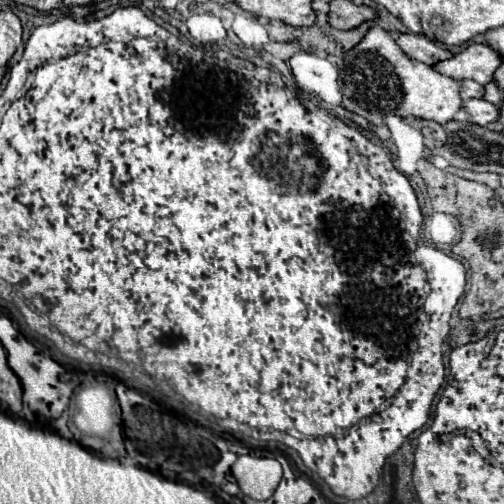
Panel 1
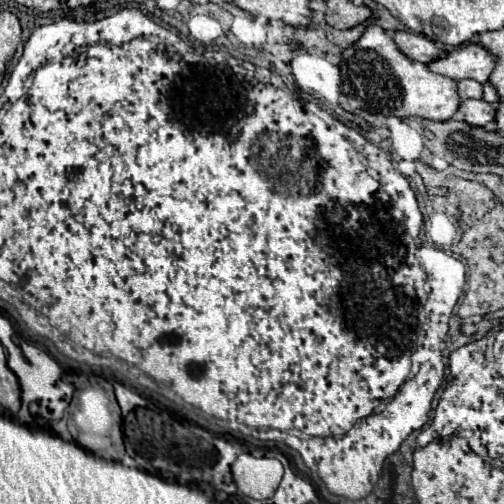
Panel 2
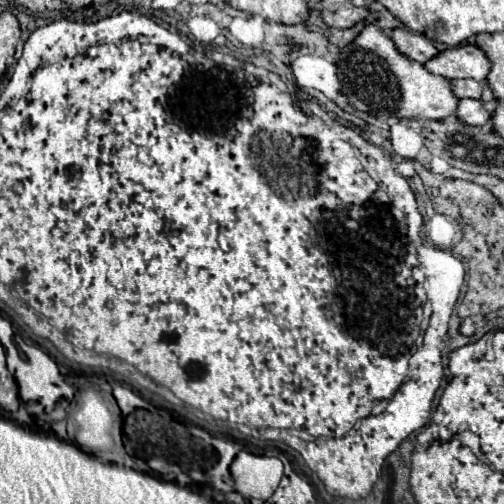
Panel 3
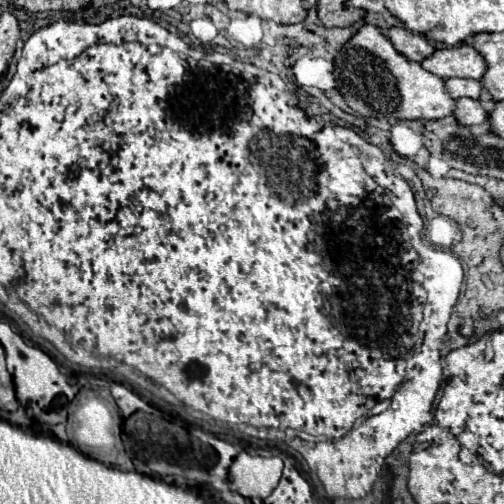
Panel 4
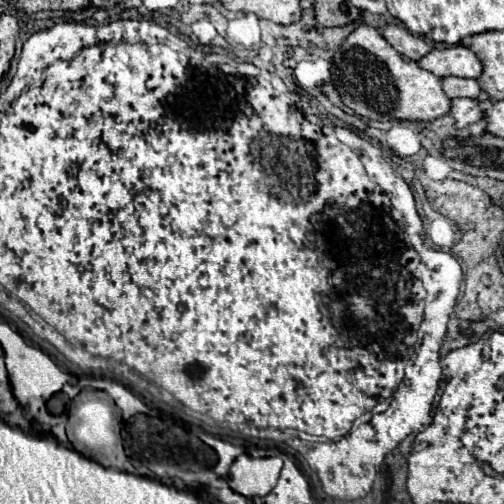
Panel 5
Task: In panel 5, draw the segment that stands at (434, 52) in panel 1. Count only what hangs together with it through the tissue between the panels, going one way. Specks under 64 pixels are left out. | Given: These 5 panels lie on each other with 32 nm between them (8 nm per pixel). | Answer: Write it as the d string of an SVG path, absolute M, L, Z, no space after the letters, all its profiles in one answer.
M386 24L382 28L382 36L394 50L398 50L402 56L406 56L410 60L420 60L422 56L426 56L432 50L422 36L416 36L396 24Z

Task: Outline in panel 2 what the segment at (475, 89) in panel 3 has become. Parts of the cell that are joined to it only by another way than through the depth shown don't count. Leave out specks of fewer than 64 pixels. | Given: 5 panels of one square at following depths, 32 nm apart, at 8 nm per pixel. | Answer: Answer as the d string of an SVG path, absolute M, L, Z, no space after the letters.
M460 80L458 82L458 96L466 98L482 98L482 84L476 80Z

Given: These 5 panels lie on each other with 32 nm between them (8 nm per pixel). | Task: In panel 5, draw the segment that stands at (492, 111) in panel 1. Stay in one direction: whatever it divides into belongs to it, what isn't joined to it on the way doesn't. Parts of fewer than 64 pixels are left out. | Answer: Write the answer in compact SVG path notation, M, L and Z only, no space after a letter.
M454 98L452 108L450 108L450 116L456 120L454 128L464 128L468 124L474 124L474 122L482 120L482 108L478 106L476 100Z

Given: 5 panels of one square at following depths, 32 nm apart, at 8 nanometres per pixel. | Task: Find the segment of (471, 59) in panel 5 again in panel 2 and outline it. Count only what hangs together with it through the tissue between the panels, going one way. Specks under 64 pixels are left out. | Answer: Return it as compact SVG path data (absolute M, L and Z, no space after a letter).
M466 44L458 50L446 52L442 58L436 58L428 64L428 68L436 74L448 76L452 80L472 78L480 84L488 82L488 76L494 68L494 58L480 44Z

